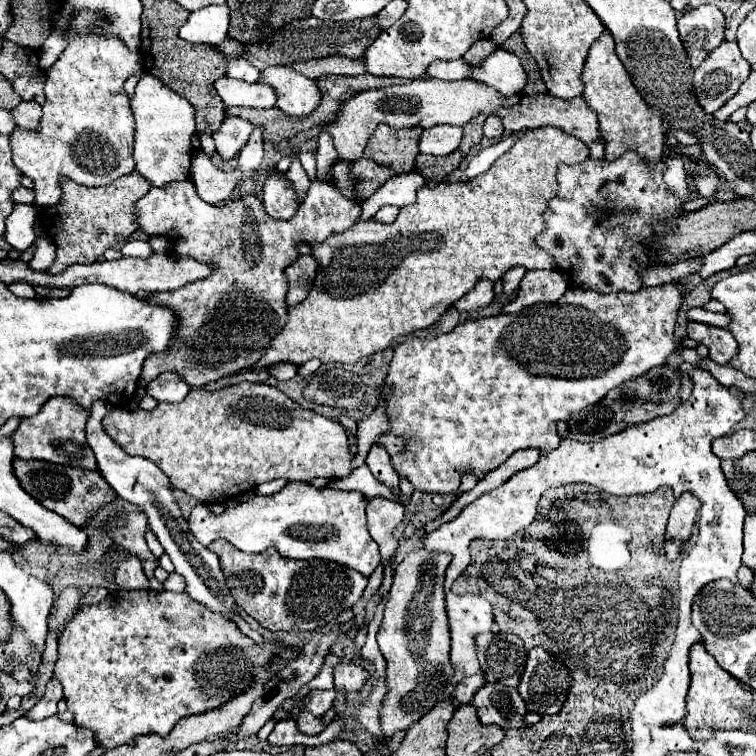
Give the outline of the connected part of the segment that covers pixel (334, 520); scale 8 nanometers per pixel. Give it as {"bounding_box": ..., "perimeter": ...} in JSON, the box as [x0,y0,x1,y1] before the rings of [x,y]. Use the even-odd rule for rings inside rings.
{"bounding_box":[188,481,380,577],"perimeter":[[[290,481],[274,495],[256,495],[220,515],[210,505],[198,503],[190,513],[188,529],[204,547],[216,539],[226,539],[246,553],[262,553],[274,547],[290,559],[328,559],[368,577],[380,563],[380,551],[366,529],[366,505],[368,499],[358,491],[316,489],[308,483]]]}

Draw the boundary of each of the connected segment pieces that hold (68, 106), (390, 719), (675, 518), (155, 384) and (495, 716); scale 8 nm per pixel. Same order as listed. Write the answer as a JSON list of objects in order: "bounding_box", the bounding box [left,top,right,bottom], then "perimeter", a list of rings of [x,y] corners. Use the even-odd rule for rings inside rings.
[{"bounding_box":[10,13,142,205],"perimeter":[[[76,13],[70,19],[70,45],[64,49],[64,53],[58,57],[58,61],[48,69],[48,79],[44,83],[46,91],[46,103],[42,105],[42,119],[38,123],[38,129],[22,129],[16,127],[16,131],[10,135],[10,149],[14,165],[34,181],[34,193],[36,193],[36,205],[56,205],[62,197],[60,179],[68,177],[78,185],[84,187],[104,187],[116,181],[122,175],[128,175],[134,171],[134,159],[132,159],[132,139],[134,139],[134,115],[130,109],[130,99],[124,91],[124,81],[132,73],[142,71],[142,61],[138,53],[130,53],[122,41],[112,37],[100,37],[98,33],[98,21],[102,21],[102,15],[96,13]]]},{"bounding_box":[378,549,454,741],"perimeter":[[[420,549],[410,553],[394,571],[394,583],[388,593],[388,603],[384,609],[384,621],[378,631],[378,645],[388,663],[386,671],[388,671],[388,689],[390,689],[384,707],[380,711],[386,741],[398,731],[406,731],[414,721],[424,717],[438,701],[442,701],[444,689],[454,675],[448,657],[450,631],[448,631],[448,617],[444,611],[444,587],[442,587],[444,571],[450,565],[450,561],[452,561],[450,553],[430,553]]]},{"bounding_box":[666,493,700,541],"perimeter":[[[682,493],[670,511],[670,519],[666,525],[666,539],[688,541],[692,535],[692,525],[698,509],[700,501],[692,493]]]},{"bounding_box":[134,373,190,403],"perimeter":[[[162,373],[154,381],[150,381],[146,387],[138,387],[134,396],[137,403],[145,396],[154,397],[156,401],[166,403],[180,403],[188,395],[190,387],[182,383],[182,379],[176,377],[176,373]]]},{"bounding_box":[472,683,528,729],"perimeter":[[[498,683],[484,685],[476,695],[472,705],[478,709],[478,719],[484,725],[498,725],[502,729],[528,729],[524,723],[528,713],[526,701],[520,697],[516,687],[506,687]]]}]

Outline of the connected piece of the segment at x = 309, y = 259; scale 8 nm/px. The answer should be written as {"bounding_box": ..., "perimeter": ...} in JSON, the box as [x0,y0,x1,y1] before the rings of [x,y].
{"bounding_box":[286,255,316,305],"perimeter":[[[312,255],[298,257],[298,261],[286,269],[286,275],[290,281],[286,303],[298,305],[298,301],[304,301],[308,297],[310,287],[316,279],[316,259]]]}

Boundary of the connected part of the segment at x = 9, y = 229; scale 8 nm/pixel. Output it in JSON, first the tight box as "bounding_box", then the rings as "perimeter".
{"bounding_box":[6,205,36,251],"perimeter":[[[14,205],[12,215],[8,217],[6,225],[6,241],[16,249],[16,251],[26,251],[36,235],[34,235],[34,219],[36,219],[36,209],[34,205]]]}

